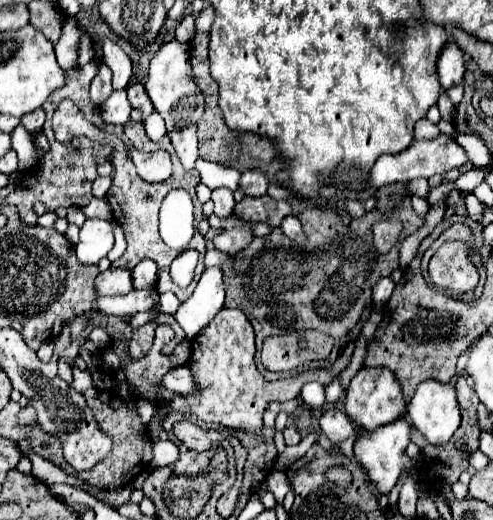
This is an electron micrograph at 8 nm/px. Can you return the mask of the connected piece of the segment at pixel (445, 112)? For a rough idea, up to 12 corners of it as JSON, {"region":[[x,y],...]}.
{"region":[[444,91],[438,109],[444,121],[452,121],[452,103]]}

